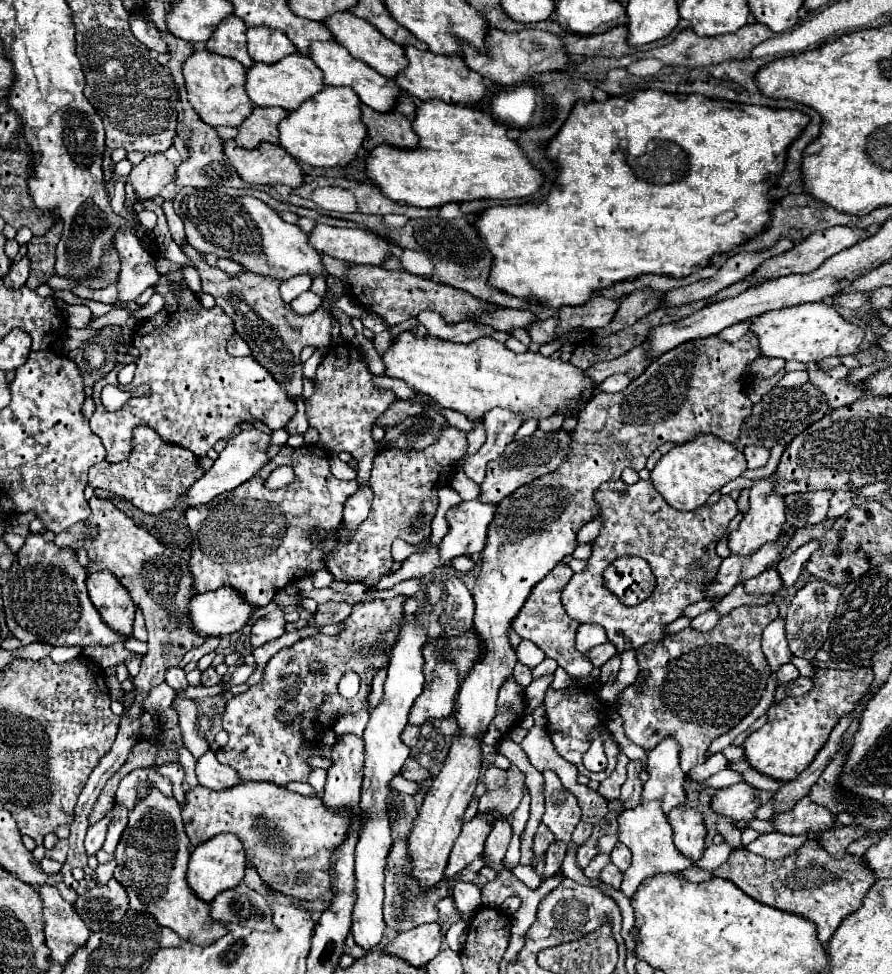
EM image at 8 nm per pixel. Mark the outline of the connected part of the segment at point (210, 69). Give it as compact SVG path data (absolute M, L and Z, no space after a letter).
M208 49L194 51L184 61L182 73L186 79L188 101L204 123L208 123L212 127L218 127L218 125L238 127L252 111L254 103L248 99L248 95L244 91L246 69L242 65L238 65L238 61L234 61L232 57L222 57L218 53L210 53Z

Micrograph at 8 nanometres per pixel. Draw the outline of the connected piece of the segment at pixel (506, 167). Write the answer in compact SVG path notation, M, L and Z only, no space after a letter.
M430 99L420 103L420 107L416 107L412 129L418 135L416 149L400 149L382 143L366 155L368 177L388 199L396 203L414 207L440 207L444 203L462 203L472 199L516 199L532 195L542 185L542 173L530 165L530 161L518 149L516 141L506 137L508 127L496 123L492 115L480 109Z

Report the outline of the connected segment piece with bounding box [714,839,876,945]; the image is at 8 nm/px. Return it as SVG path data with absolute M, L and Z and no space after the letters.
M808 839L800 849L782 859L764 859L748 849L736 849L730 853L728 861L714 871L714 877L732 881L746 895L764 905L798 913L814 921L818 939L824 945L830 941L840 923L860 909L866 893L876 881L876 877L870 875L870 869L862 865L862 857L846 851L840 859L836 859L816 839Z

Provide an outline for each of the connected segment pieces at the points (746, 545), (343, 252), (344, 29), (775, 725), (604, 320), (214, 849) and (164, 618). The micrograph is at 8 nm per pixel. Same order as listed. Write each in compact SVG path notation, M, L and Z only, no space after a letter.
M770 475L766 479L754 481L754 485L750 487L750 507L744 515L744 519L740 521L738 529L734 533L730 533L728 539L728 547L732 553L740 553L740 555L748 555L752 551L756 551L760 545L774 541L780 531L784 529L784 497L778 497L774 485L778 485L778 475Z
M316 223L308 243L322 255L358 263L380 265L390 255L390 241L364 229L340 229Z
M338 11L334 15L330 15L324 25L330 29L330 33L334 35L334 39L346 47L350 51L352 57L356 57L358 61L364 61L368 67L372 67L374 71L378 71L380 75L394 79L404 67L406 67L406 57L404 57L404 47L396 45L394 41L386 39L374 25L370 25L364 19L358 19L354 13L350 11Z
M870 667L840 671L840 669L820 669L814 675L812 689L802 697L784 697L768 709L768 723L754 731L744 741L744 751L748 763L778 781L792 781L798 777L816 757L816 753L826 743L836 721L850 713L856 701L868 691L874 681Z
M594 295L590 301L586 301L586 305L562 307L560 309L558 333L564 335L570 329L578 329L578 327L584 327L584 329L606 327L614 319L618 305L620 305L620 301L616 301L616 299Z
M234 833L216 835L194 849L190 857L190 867L188 867L188 885L200 899L210 903L220 891L232 889L242 881L244 867L246 867L246 851L242 847L242 841L234 837Z
M92 497L90 499L90 509L92 515L84 521L74 525L72 529L68 529L66 533L58 533L54 537L54 543L58 547L84 547L88 551L88 559L90 559L90 569L92 571L100 571L100 569L108 569L112 571L118 581L128 589L130 597L134 599L134 603L138 603L144 611L144 619L146 619L146 629L148 629L148 653L142 659L140 665L140 673L134 677L134 701L130 705L128 711L122 713L122 721L120 721L120 729L116 735L116 741L112 745L112 749L100 759L98 767L92 771L92 775L88 777L86 787L82 789L76 809L74 809L74 823L70 825L70 849L68 849L68 859L62 865L62 879L66 881L68 887L76 889L78 881L72 877L72 869L74 867L86 867L88 865L88 857L86 857L86 849L82 845L84 837L86 837L86 829L90 825L90 813L106 785L106 781L126 763L126 757L130 755L130 749L134 749L134 745L138 745L140 739L140 715L144 713L144 699L150 695L150 691L154 687L158 687L164 681L164 671L172 665L178 665L182 661L182 657L192 649L204 643L202 637L196 637L196 633L192 633L190 629L190 619L186 615L188 611L188 599L194 595L192 591L192 575L188 571L186 559L178 557L170 547L162 545L156 537L152 537L146 529L134 525L134 521L120 511L118 507L112 505L112 501L106 499L98 499Z

